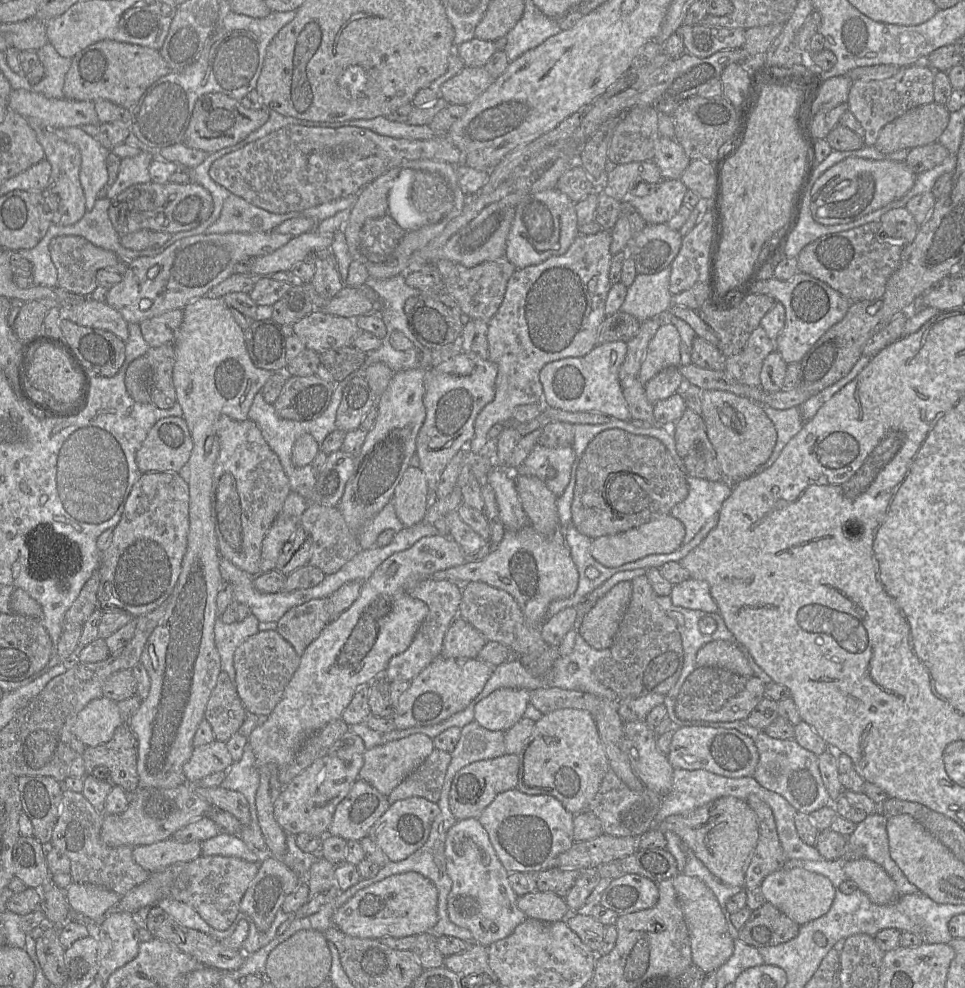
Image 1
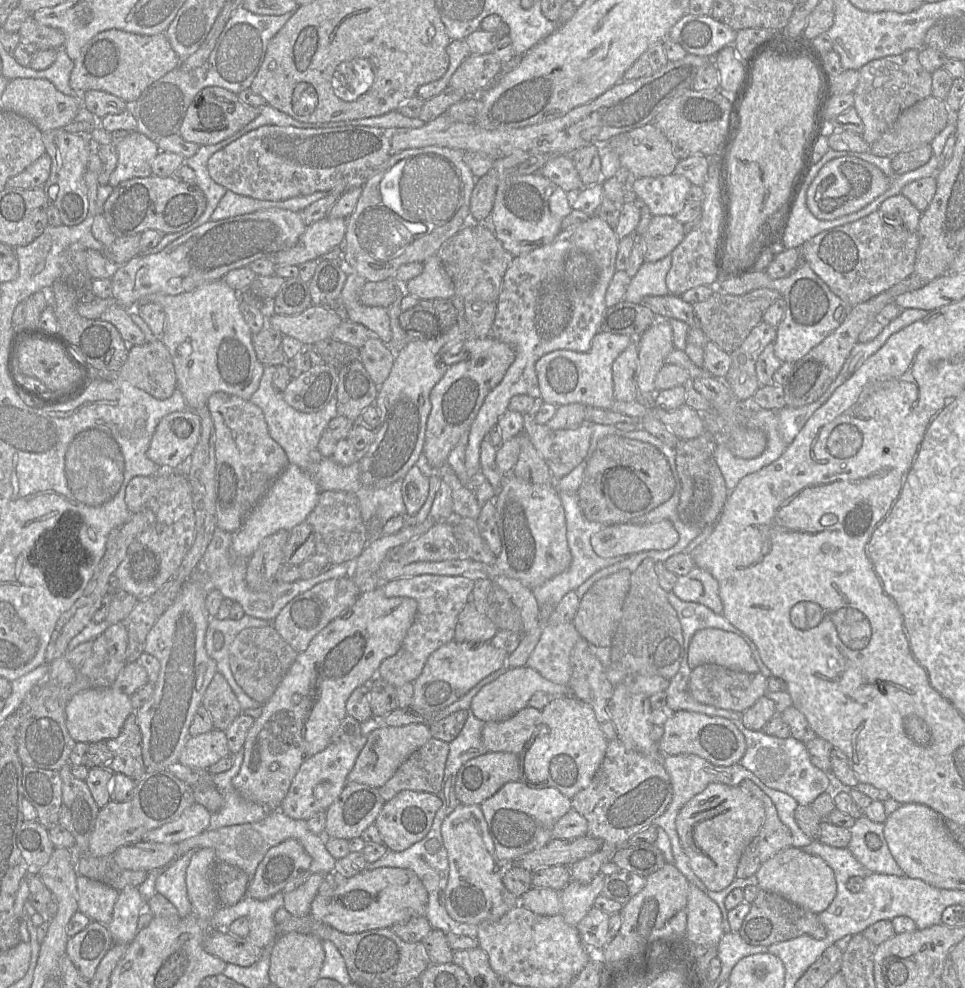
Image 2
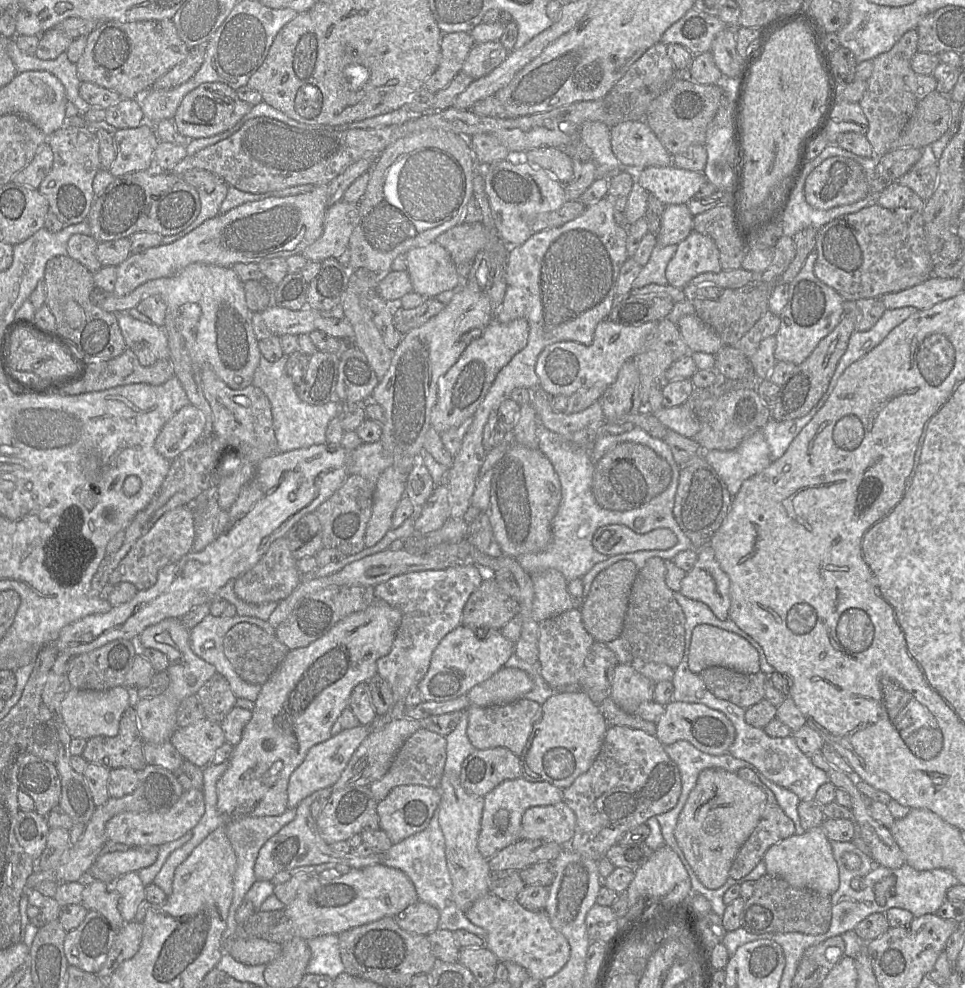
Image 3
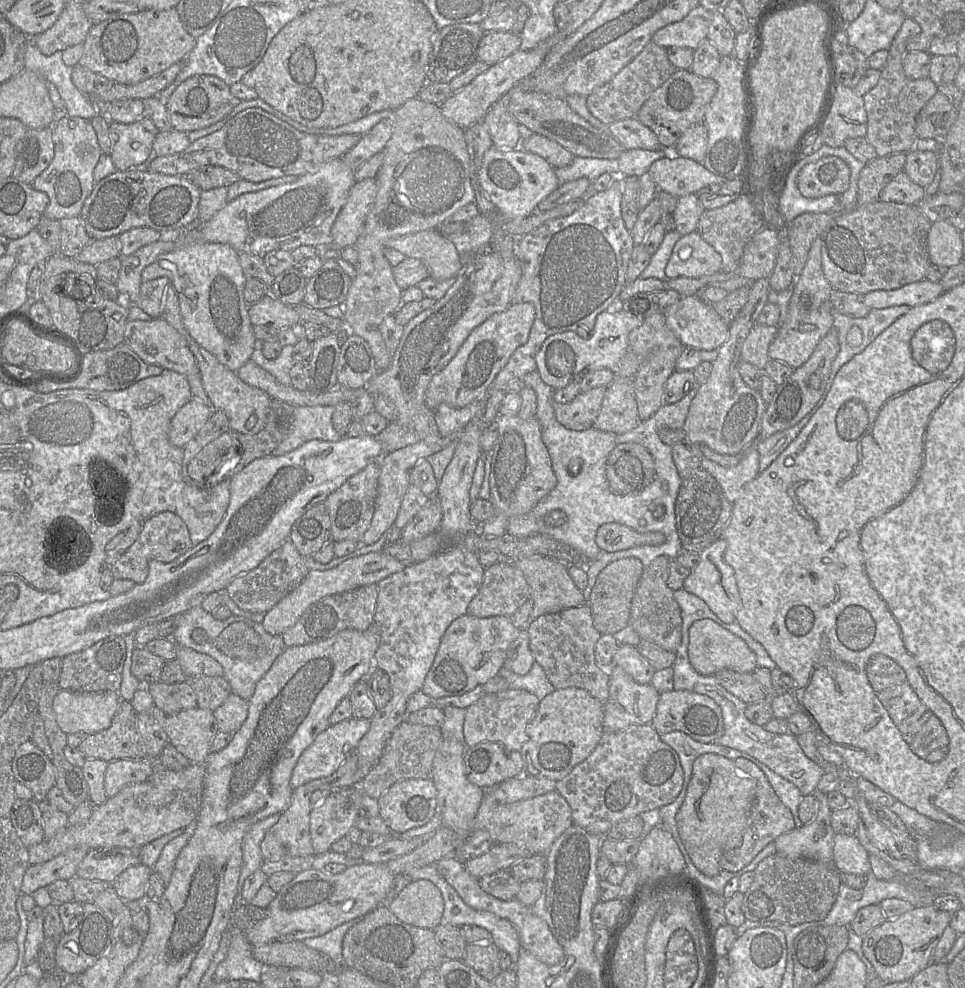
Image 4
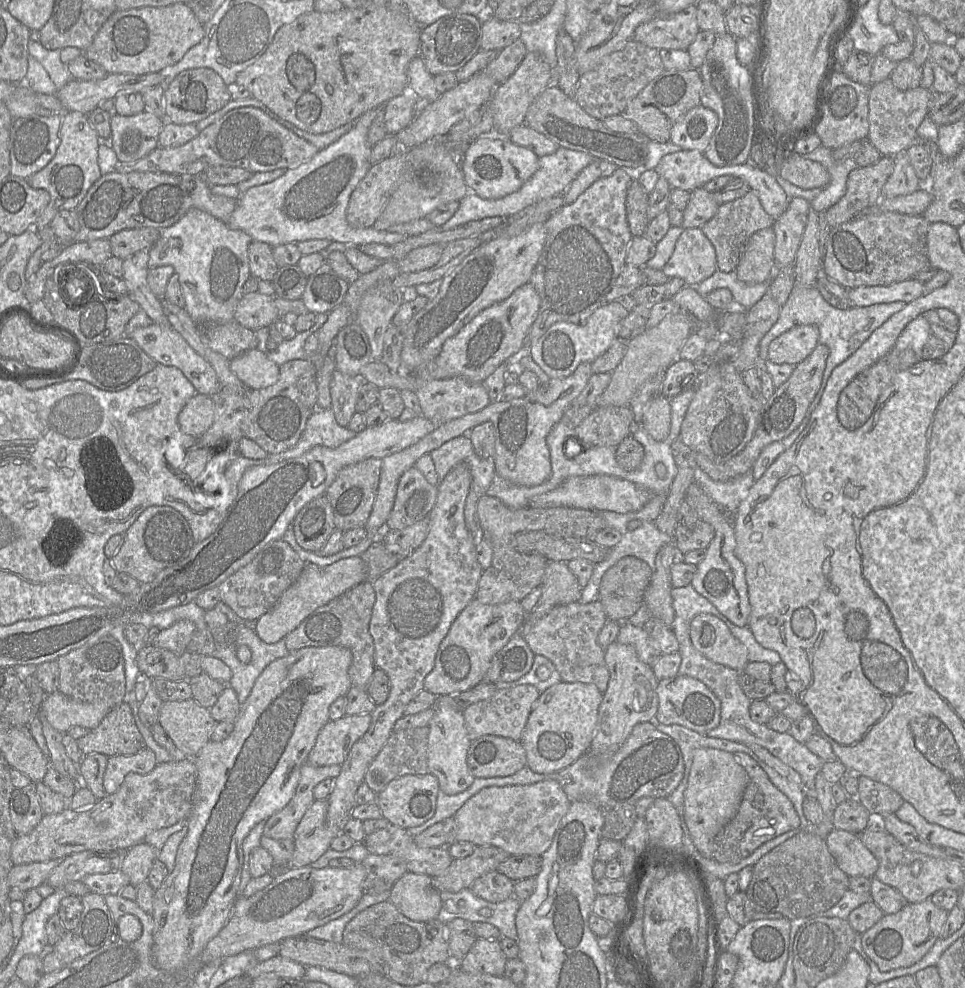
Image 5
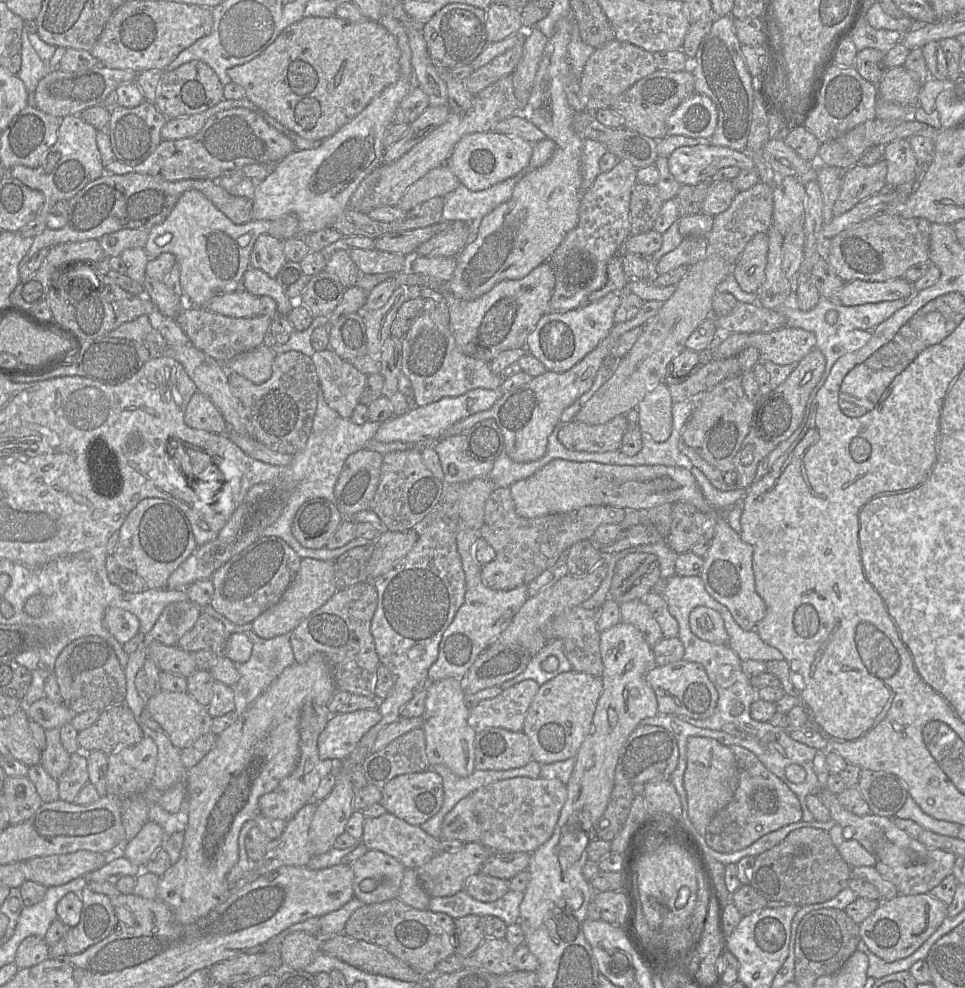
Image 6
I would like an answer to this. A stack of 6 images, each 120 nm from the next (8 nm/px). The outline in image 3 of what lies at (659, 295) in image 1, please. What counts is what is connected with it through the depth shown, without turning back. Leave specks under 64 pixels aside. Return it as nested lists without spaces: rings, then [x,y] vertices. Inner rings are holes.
[[[677,245],[655,246],[648,262],[634,280],[632,288],[640,288],[648,284],[667,285],[666,267],[676,250]]]

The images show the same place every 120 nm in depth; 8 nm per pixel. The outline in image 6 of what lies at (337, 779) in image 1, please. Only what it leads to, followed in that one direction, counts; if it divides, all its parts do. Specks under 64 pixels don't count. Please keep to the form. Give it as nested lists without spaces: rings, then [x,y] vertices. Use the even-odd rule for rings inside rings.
[[[377,708],[331,714],[325,728],[318,736],[319,757],[334,760],[335,763],[342,761],[380,718]]]

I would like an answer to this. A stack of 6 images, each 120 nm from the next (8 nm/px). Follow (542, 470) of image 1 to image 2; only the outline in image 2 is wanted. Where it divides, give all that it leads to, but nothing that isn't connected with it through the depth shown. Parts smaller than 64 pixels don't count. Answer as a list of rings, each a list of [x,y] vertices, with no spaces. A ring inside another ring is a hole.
[[[541,397],[534,398],[533,405],[523,413],[523,432],[528,436],[539,455],[547,463],[555,481],[558,481],[569,474],[586,456],[590,447],[592,423],[585,420],[575,429],[558,430],[551,429],[546,424],[538,424],[535,421],[535,416],[543,403],[544,401]]]

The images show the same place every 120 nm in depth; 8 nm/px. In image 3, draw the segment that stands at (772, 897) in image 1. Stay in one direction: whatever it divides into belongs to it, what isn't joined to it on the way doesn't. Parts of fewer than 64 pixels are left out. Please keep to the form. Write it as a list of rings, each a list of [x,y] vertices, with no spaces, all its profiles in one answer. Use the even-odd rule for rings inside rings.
[[[821,826],[807,830],[801,835],[794,834],[772,845],[765,852],[763,861],[767,874],[781,878],[795,888],[809,889],[823,896],[831,896],[839,887],[839,869],[832,853],[831,841],[826,837]]]

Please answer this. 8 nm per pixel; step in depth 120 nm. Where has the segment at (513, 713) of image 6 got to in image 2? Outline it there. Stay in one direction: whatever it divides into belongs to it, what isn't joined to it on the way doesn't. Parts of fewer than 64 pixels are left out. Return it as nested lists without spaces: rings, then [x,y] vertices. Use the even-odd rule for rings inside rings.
[[[531,706],[518,711],[503,721],[486,722],[482,741],[490,752],[508,752],[519,755],[540,721],[541,712]]]

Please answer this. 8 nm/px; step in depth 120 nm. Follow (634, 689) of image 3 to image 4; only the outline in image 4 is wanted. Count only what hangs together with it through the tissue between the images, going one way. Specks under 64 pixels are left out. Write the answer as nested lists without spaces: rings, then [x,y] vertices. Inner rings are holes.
[[[631,644],[618,645],[612,665],[623,668],[639,684],[650,683],[655,673],[649,661],[640,654],[636,646]]]

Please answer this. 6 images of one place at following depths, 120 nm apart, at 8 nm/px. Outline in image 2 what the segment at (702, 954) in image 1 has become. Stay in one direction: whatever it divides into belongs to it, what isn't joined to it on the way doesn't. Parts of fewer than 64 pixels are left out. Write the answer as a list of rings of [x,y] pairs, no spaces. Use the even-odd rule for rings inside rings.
[[[689,883],[686,938],[691,944],[718,946],[724,930],[719,906],[695,885]]]

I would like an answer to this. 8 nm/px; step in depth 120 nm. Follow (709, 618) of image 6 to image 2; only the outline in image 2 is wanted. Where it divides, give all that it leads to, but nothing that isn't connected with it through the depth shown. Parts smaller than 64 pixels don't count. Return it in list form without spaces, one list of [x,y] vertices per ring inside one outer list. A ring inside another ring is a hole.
[[[703,628],[693,635],[688,664],[691,670],[701,664],[718,664],[734,671],[758,673],[759,667],[746,641],[718,628]]]

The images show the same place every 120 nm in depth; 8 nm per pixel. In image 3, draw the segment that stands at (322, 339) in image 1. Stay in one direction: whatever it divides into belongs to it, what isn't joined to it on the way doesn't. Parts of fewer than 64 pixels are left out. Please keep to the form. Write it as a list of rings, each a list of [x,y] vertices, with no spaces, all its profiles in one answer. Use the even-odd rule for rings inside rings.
[[[273,304],[261,312],[261,318],[273,335],[299,335],[315,330],[315,320],[320,314],[308,306],[301,310],[290,310]]]

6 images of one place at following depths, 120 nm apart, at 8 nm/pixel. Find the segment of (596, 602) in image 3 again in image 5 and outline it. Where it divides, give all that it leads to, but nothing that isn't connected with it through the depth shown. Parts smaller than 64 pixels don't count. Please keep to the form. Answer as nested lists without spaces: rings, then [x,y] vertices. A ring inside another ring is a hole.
[[[634,556],[620,559],[604,573],[599,586],[598,601],[603,605],[608,620],[625,622],[634,615],[644,602],[644,594],[652,574],[651,567]]]

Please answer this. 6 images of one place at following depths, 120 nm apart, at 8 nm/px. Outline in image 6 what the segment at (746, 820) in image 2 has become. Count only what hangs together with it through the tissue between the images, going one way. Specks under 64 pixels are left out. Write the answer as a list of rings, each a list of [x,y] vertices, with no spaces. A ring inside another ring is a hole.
[[[709,737],[688,738],[686,755],[683,785],[686,791],[688,816],[697,833],[704,837],[713,816],[732,800],[737,789],[737,762],[729,747]]]

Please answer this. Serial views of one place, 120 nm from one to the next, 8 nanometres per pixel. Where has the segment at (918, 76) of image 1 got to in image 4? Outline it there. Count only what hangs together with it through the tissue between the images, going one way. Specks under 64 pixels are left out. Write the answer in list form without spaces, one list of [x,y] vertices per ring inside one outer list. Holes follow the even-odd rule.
[[[906,17],[889,49],[888,57],[877,84],[863,96],[867,114],[866,139],[875,148],[879,157],[894,153],[908,153],[918,139],[915,127],[916,117],[925,104],[937,93],[936,84],[929,78],[909,79],[903,70],[903,56],[910,37],[921,33],[920,25]]]

